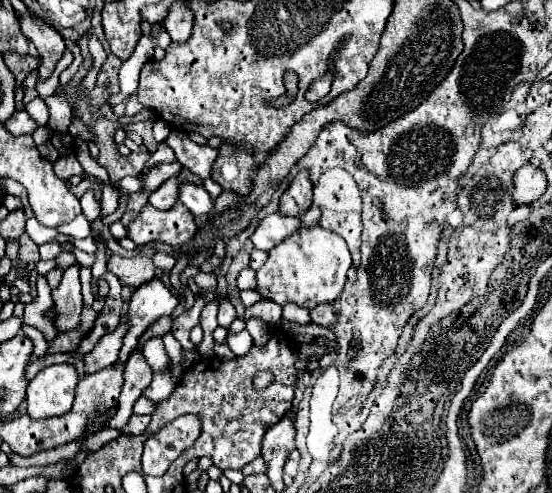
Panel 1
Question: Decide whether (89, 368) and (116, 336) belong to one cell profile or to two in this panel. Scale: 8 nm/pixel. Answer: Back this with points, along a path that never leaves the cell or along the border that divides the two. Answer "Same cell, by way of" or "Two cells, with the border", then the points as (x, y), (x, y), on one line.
Same cell, by way of (109, 357)

